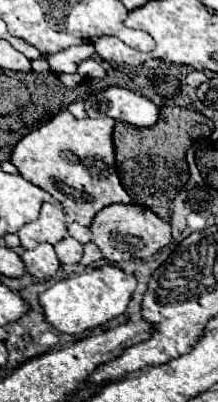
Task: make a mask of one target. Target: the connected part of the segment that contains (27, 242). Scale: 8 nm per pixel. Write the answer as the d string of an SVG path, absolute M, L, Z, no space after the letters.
M44 204L42 210L40 210L38 220L28 222L26 226L22 226L18 230L18 236L20 236L20 244L24 248L34 248L40 242L58 244L62 238L68 236L66 214L64 214L62 206L58 206L58 204Z

